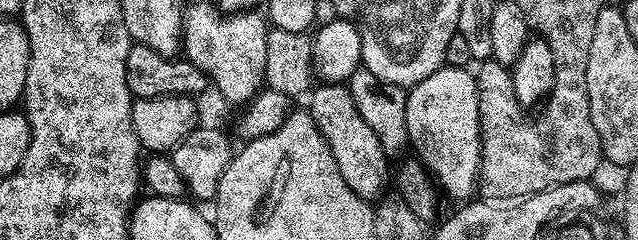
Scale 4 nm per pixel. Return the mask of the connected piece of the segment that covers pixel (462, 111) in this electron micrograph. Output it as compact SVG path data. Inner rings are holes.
M437 68L432 74L428 74L428 78L424 78L424 82L409 89L406 117L413 155L426 165L441 191L469 197L476 188L476 175L481 159L481 128L478 125L475 77L466 68Z

